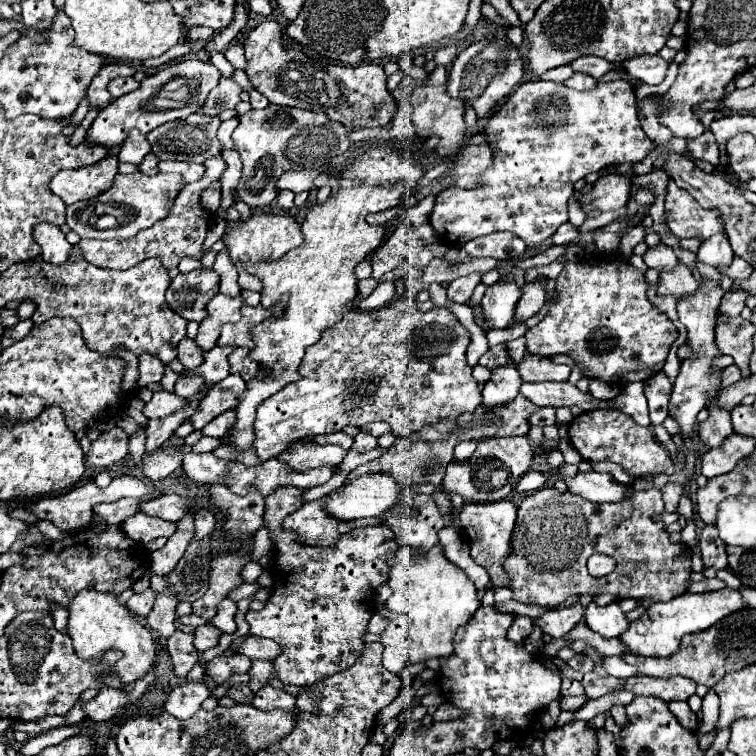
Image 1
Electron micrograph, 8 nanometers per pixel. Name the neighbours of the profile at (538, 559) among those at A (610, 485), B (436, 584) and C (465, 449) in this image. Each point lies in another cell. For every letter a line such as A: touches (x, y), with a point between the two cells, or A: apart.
A: touches (592, 500)
B: apart
C: apart

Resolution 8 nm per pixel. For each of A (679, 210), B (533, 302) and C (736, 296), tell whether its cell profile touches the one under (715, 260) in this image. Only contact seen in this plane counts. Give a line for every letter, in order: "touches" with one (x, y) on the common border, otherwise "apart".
A: touches (713, 235)
B: apart
C: apart

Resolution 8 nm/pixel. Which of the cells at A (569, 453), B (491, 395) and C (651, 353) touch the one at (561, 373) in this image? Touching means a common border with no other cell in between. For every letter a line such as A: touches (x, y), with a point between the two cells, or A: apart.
A: apart
B: touches (519, 374)
C: touches (536, 354)

